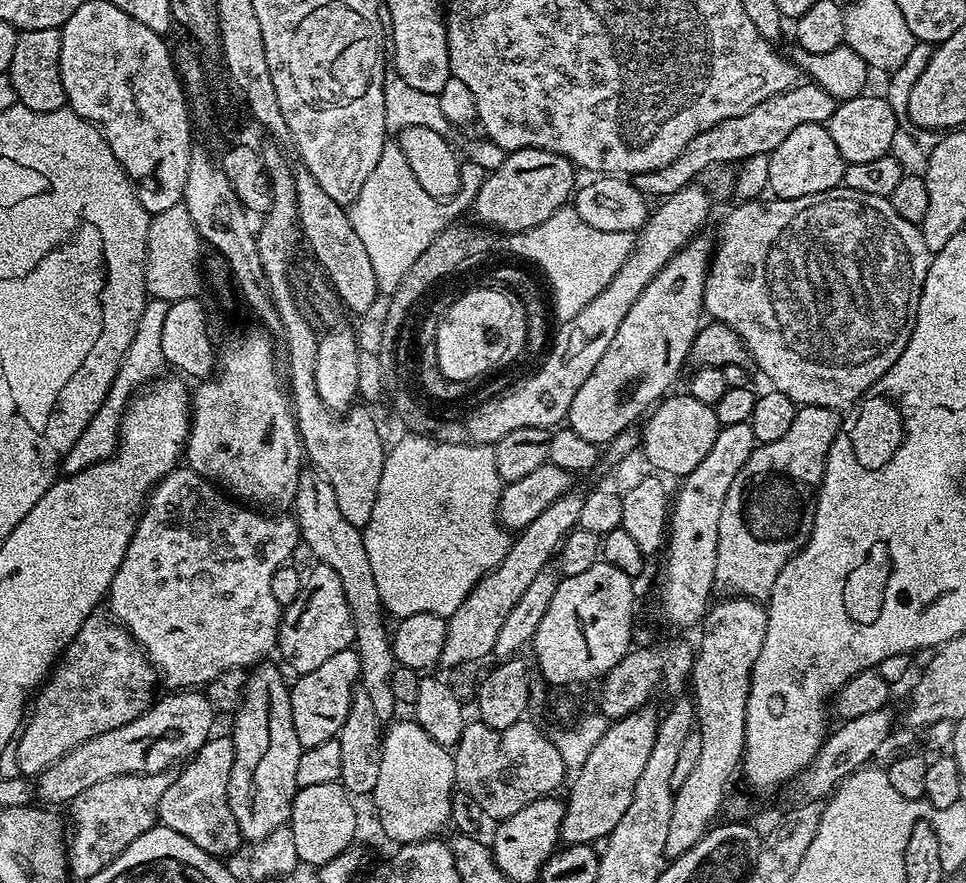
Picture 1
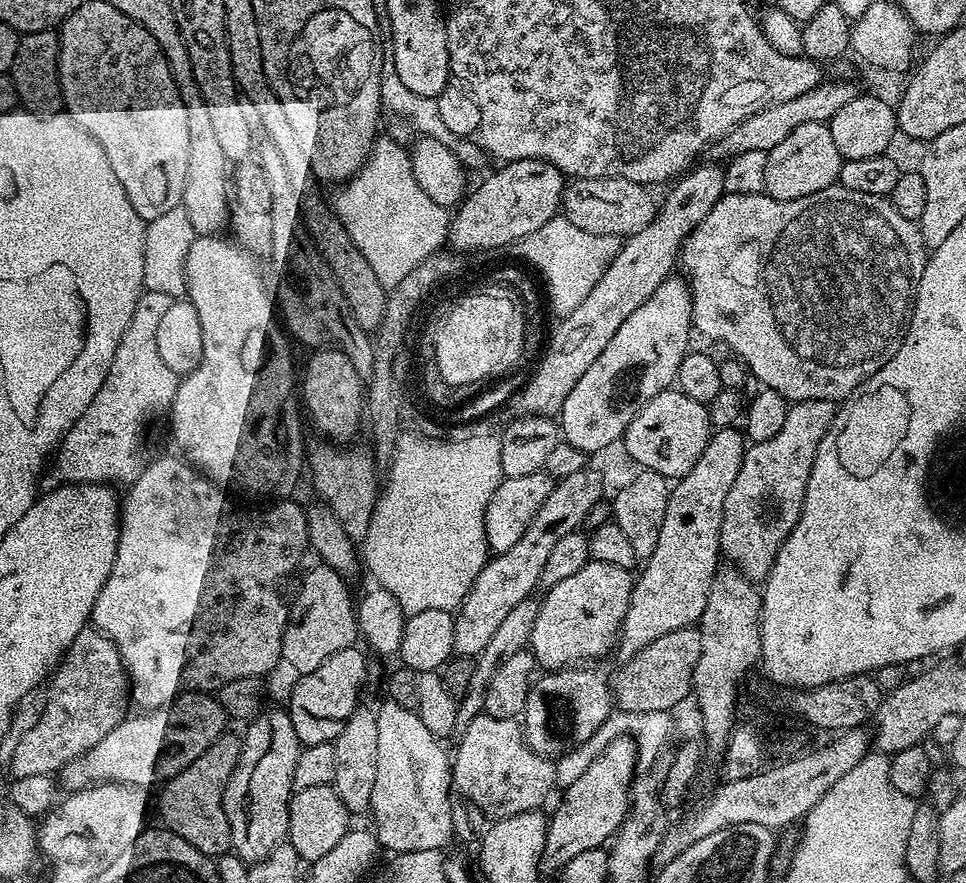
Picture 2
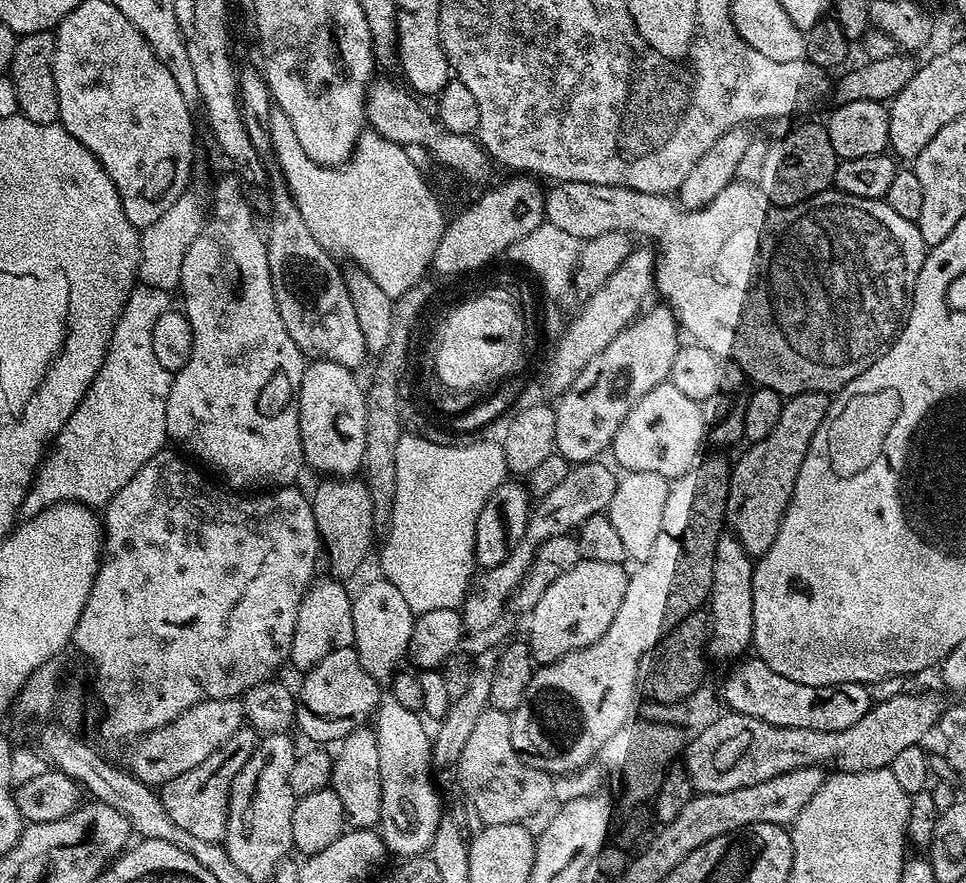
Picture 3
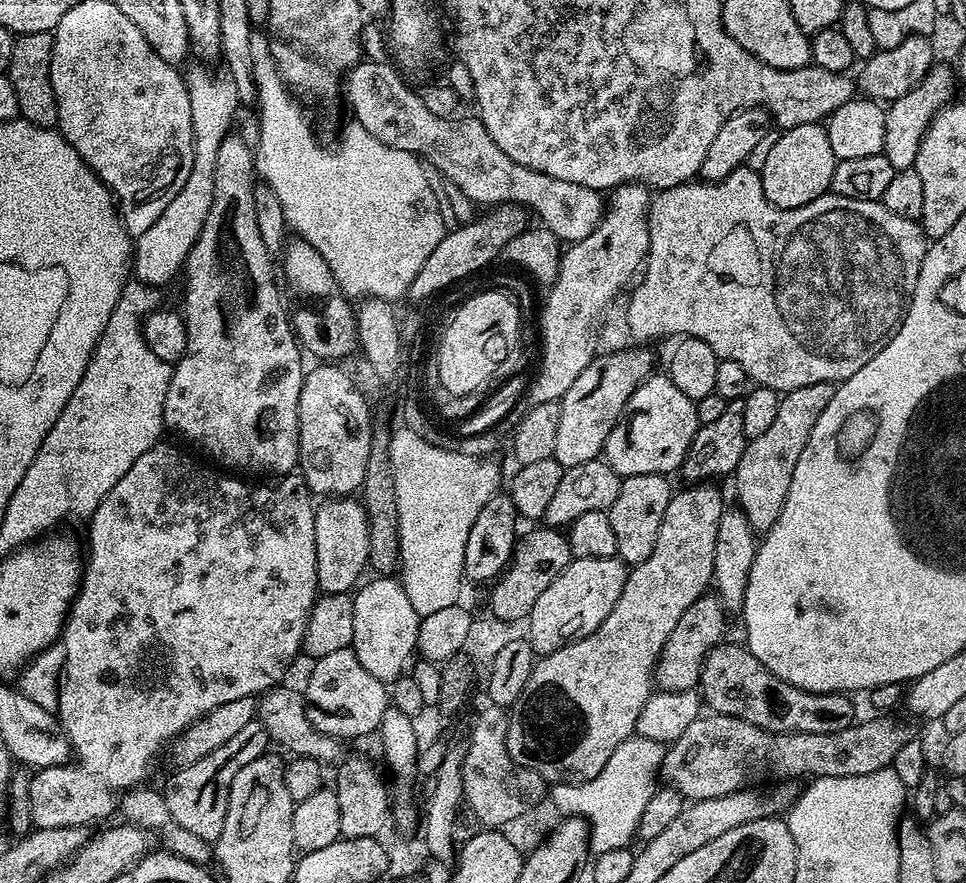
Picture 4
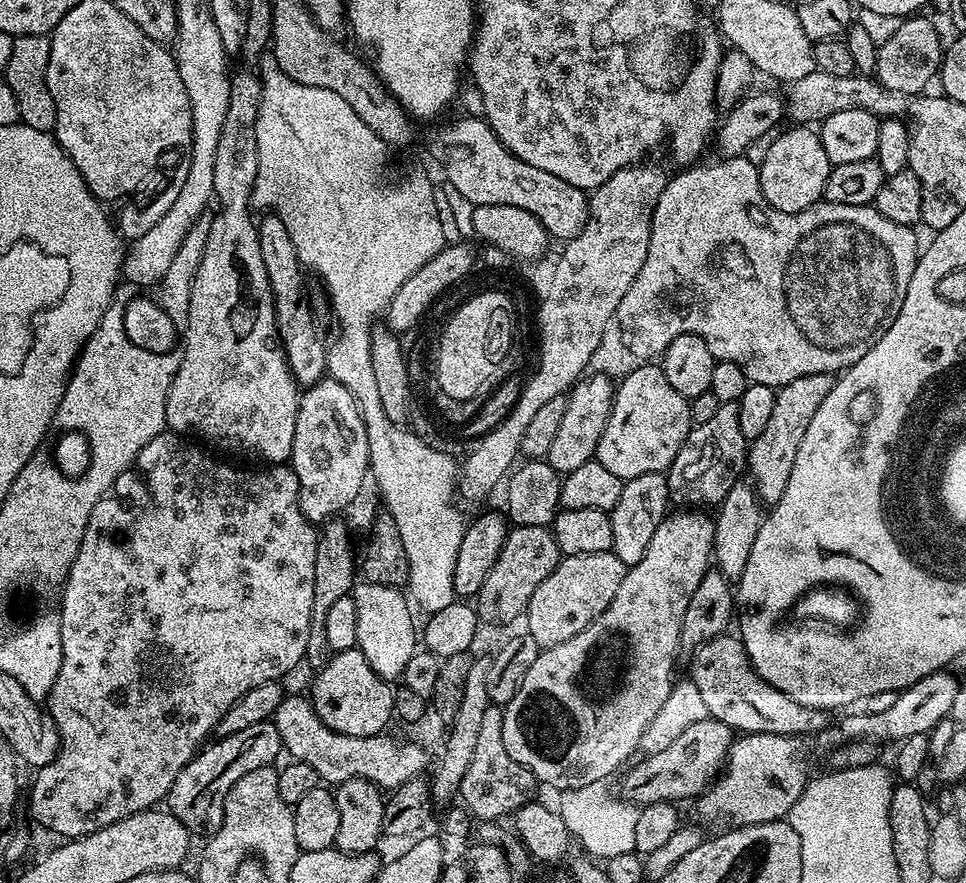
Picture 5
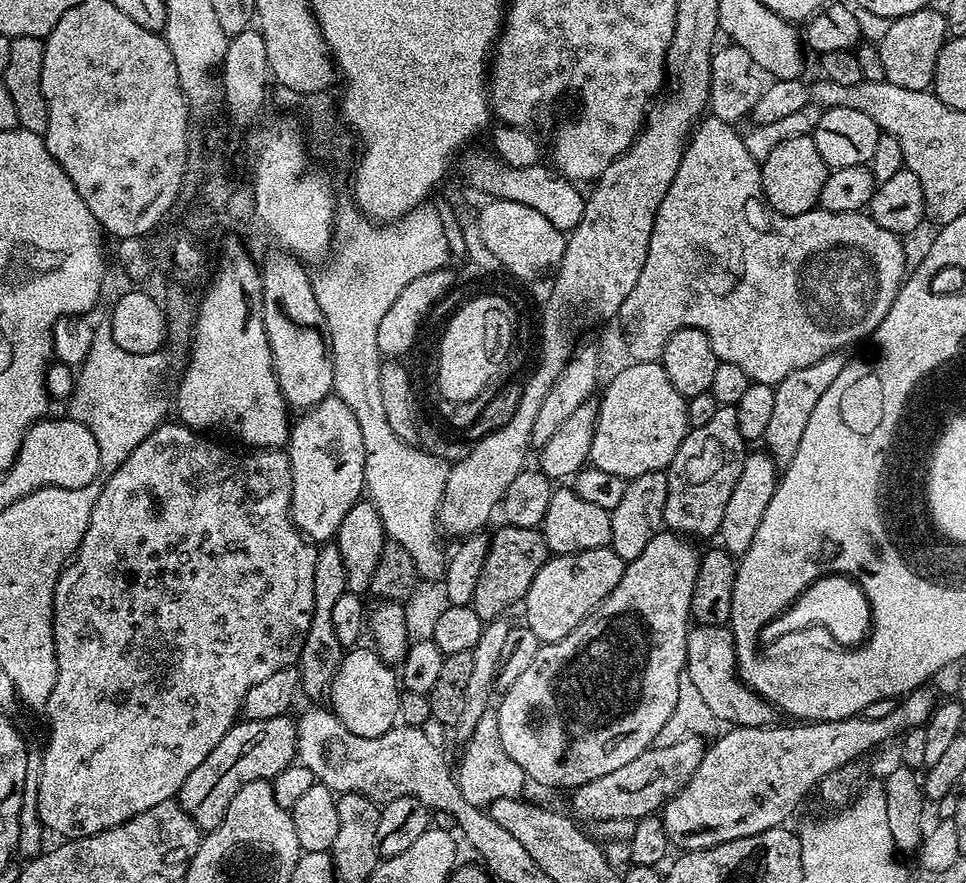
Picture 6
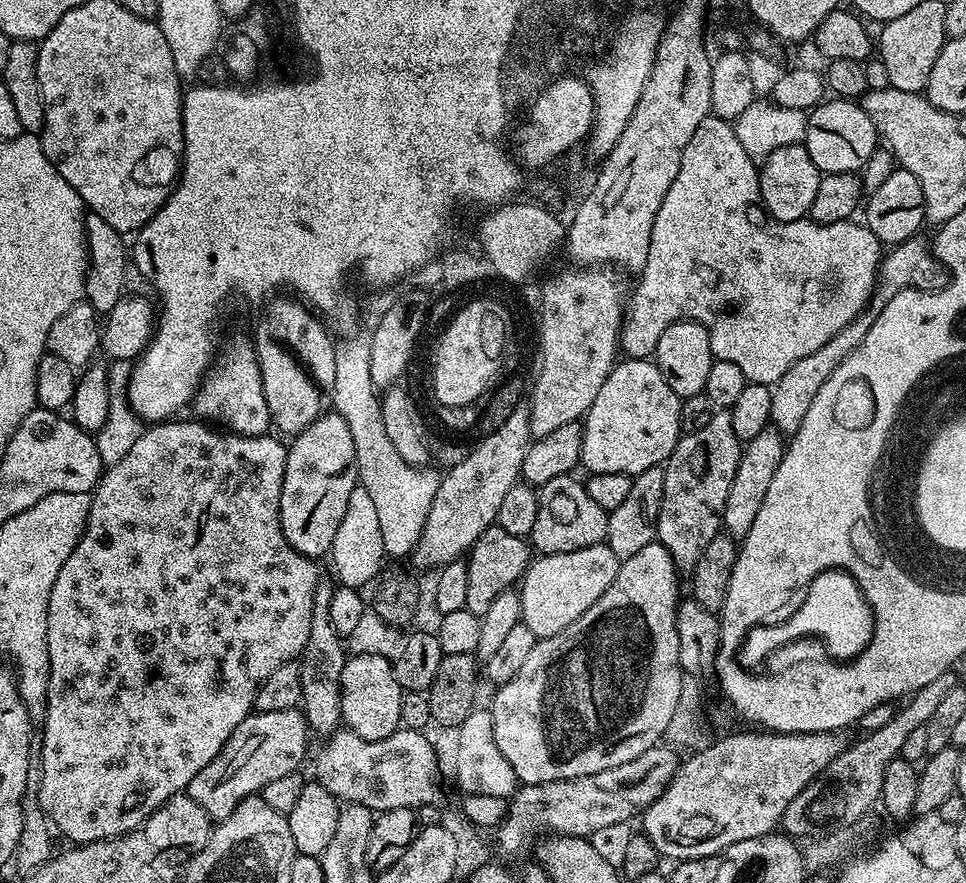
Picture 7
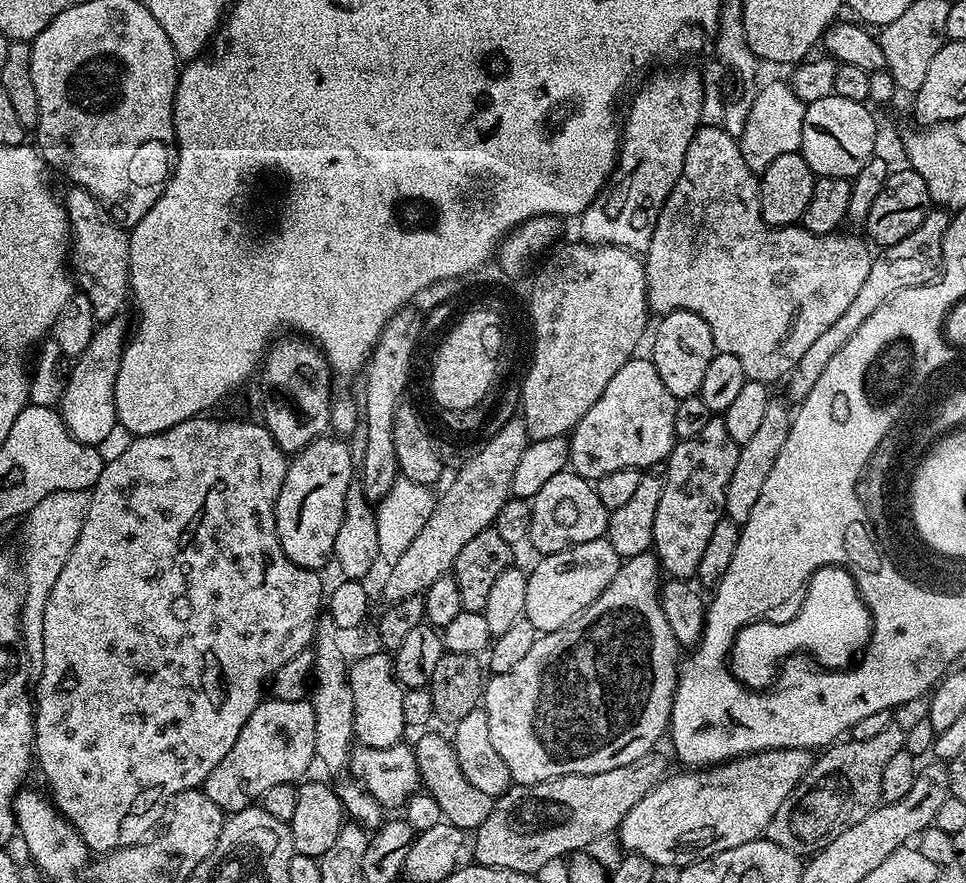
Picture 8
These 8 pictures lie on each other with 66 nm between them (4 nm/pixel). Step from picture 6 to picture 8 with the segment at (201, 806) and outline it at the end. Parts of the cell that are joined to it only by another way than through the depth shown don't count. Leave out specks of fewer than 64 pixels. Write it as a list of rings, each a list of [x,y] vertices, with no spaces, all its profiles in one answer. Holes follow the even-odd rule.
[[[264,698],[252,711],[250,718],[246,718],[246,726],[242,726],[238,742],[230,746],[230,754],[226,754],[226,758],[222,758],[222,762],[210,770],[202,791],[224,813],[241,812],[243,808],[253,807],[260,796],[270,790],[270,786],[296,784],[301,778],[307,777],[308,767],[315,760],[314,710],[311,703],[307,699],[282,702],[275,698]]]

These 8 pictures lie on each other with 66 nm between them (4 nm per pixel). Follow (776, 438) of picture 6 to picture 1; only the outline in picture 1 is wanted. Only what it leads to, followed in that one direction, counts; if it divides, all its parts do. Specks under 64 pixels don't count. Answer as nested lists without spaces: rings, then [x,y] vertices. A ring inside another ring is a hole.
[[[806,404],[797,407],[794,422],[791,424],[790,430],[786,430],[786,435],[783,438],[778,438],[778,442],[757,446],[750,454],[750,458],[746,458],[746,466],[742,466],[742,470],[738,470],[738,478],[734,478],[734,483],[730,485],[730,490],[726,494],[726,502],[722,502],[722,518],[718,518],[718,562],[716,563],[715,585],[717,589],[725,588],[728,591],[725,593],[736,598],[767,601],[769,594],[774,590],[774,582],[778,582],[778,574],[782,574],[782,566],[786,566],[786,562],[791,560],[804,547],[804,543],[808,541],[812,533],[812,523],[816,513],[816,493],[824,477],[824,467],[826,466],[826,458],[830,454],[830,446],[842,427],[840,416],[841,413],[837,409],[827,408],[826,406]]]

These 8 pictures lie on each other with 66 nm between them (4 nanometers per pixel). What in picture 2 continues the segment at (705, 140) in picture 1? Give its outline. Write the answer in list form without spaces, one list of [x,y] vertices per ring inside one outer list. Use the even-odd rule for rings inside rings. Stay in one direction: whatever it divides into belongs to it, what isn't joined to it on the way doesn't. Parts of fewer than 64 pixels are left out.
[[[836,80],[833,84],[828,82],[820,83],[814,90],[806,90],[806,94],[800,94],[798,98],[790,98],[786,102],[771,104],[769,108],[758,110],[758,114],[750,114],[742,122],[738,122],[736,128],[721,136],[719,140],[713,140],[706,149],[706,156],[712,162],[727,162],[733,156],[743,154],[750,150],[760,150],[769,152],[778,146],[778,142],[784,139],[798,126],[806,122],[822,122],[827,124],[842,110],[842,106],[847,106],[849,102],[854,102],[862,94],[862,88],[856,84],[851,84],[848,80]]]

